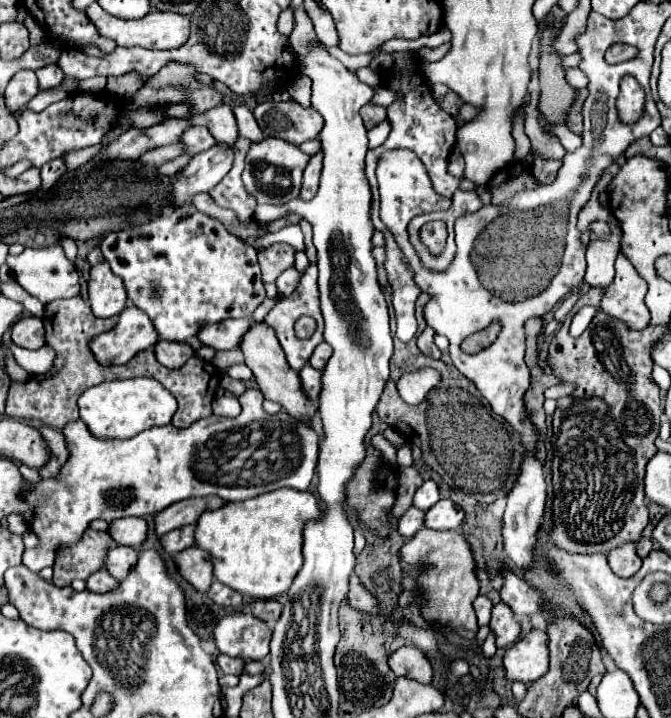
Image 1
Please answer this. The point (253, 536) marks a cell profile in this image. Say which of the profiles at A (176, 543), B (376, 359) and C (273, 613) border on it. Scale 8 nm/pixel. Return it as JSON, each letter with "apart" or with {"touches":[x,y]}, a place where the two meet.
{"A":{"touches":[193,534]},"B":{"touches":[303,539]},"C":{"touches":[262,599]}}

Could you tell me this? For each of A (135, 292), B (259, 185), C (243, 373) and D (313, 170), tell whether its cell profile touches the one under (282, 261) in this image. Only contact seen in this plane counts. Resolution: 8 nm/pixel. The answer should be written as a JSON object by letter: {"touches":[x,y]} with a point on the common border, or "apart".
{"A":{"touches":[260,268]},"B":"apart","C":"apart","D":"apart"}

